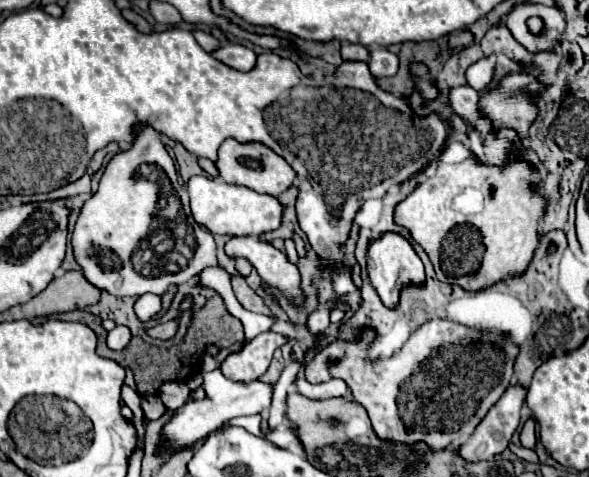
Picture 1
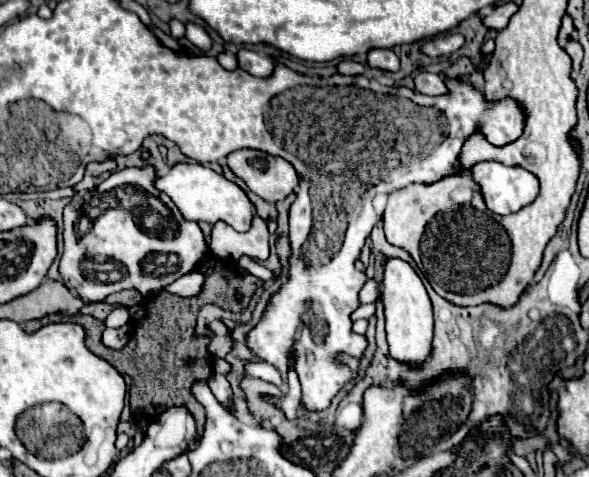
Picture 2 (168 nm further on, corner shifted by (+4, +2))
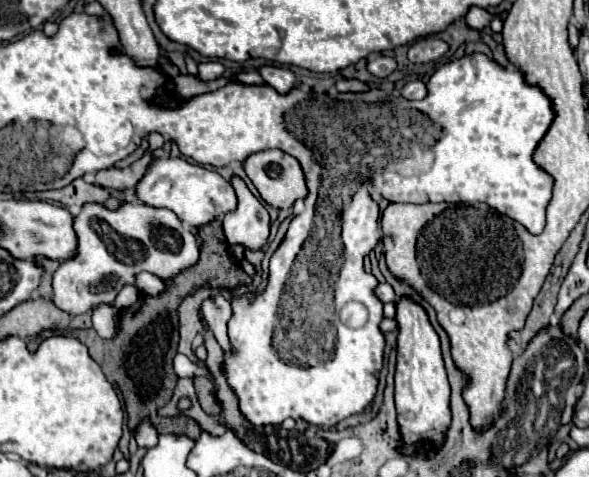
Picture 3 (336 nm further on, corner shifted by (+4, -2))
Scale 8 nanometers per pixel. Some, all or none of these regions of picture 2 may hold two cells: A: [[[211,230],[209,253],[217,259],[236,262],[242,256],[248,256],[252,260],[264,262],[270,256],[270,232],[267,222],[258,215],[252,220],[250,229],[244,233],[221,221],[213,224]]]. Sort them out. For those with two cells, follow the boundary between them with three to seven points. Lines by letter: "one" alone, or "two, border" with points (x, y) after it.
A: one

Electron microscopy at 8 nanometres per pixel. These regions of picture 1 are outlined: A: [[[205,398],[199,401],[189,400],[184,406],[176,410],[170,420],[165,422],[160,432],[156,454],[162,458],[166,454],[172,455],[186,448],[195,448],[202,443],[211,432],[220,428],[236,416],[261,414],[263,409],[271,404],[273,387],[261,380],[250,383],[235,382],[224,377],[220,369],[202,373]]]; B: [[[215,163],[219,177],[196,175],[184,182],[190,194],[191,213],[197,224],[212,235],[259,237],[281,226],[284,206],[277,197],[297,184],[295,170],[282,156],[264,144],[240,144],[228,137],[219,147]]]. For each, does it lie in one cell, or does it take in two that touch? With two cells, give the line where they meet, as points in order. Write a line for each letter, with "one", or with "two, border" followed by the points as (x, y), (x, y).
A: one
B: two, border (219, 177), (228, 183), (244, 185), (260, 193), (268, 193), (276, 197)

